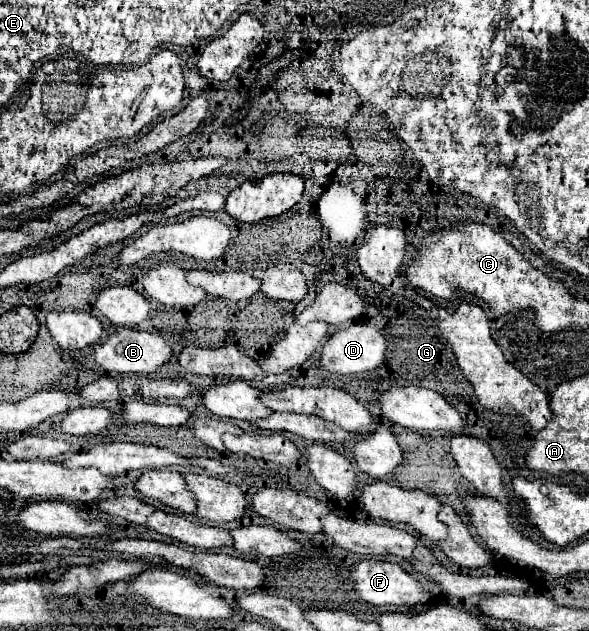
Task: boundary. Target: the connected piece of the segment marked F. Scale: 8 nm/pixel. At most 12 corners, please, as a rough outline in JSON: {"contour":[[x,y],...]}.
{"contour":[[357,562],[353,590],[375,606],[433,598],[399,564]]}

